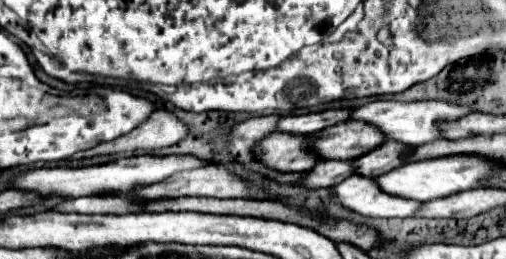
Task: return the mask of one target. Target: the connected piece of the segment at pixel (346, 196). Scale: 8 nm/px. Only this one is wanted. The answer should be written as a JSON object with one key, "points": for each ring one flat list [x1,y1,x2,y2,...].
{"points":[[351,174,341,184,337,184,335,194,345,208,355,210,363,216,407,218,407,216,415,216,423,206,421,202,411,198,385,194,377,186,375,178,361,176,361,174]]}

